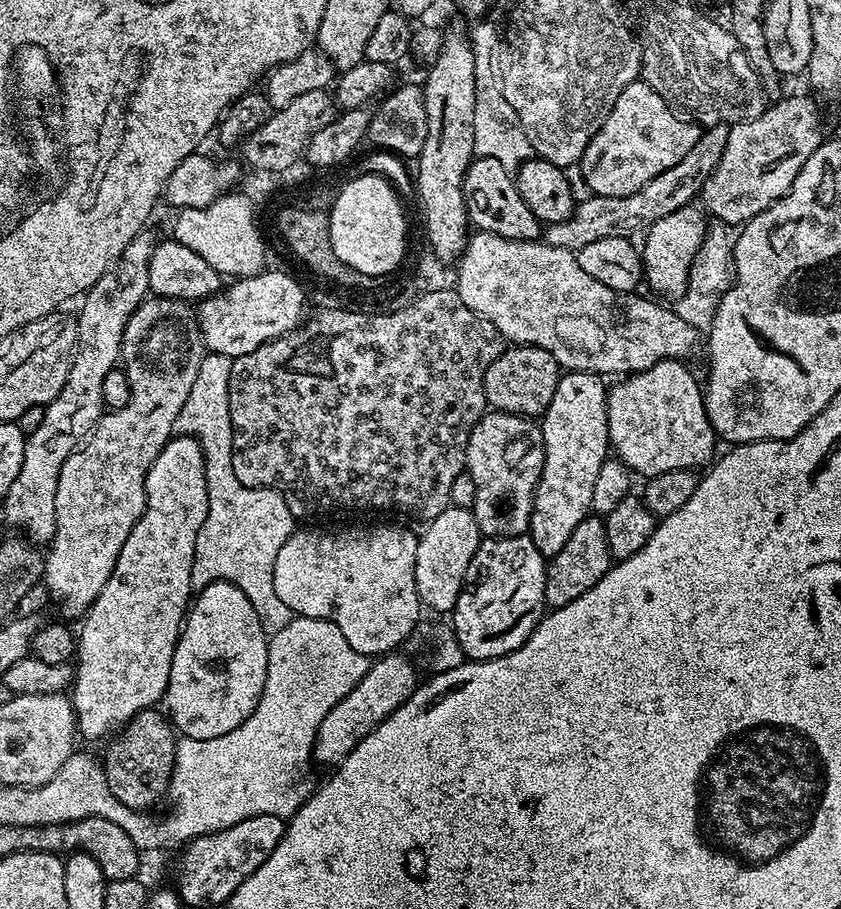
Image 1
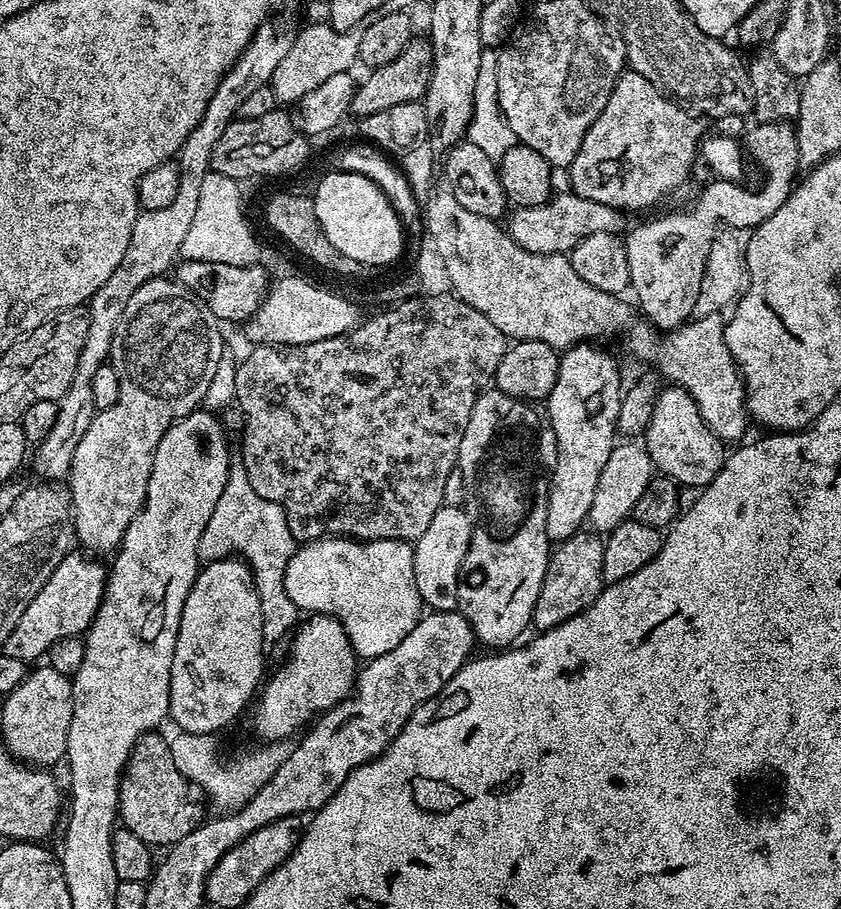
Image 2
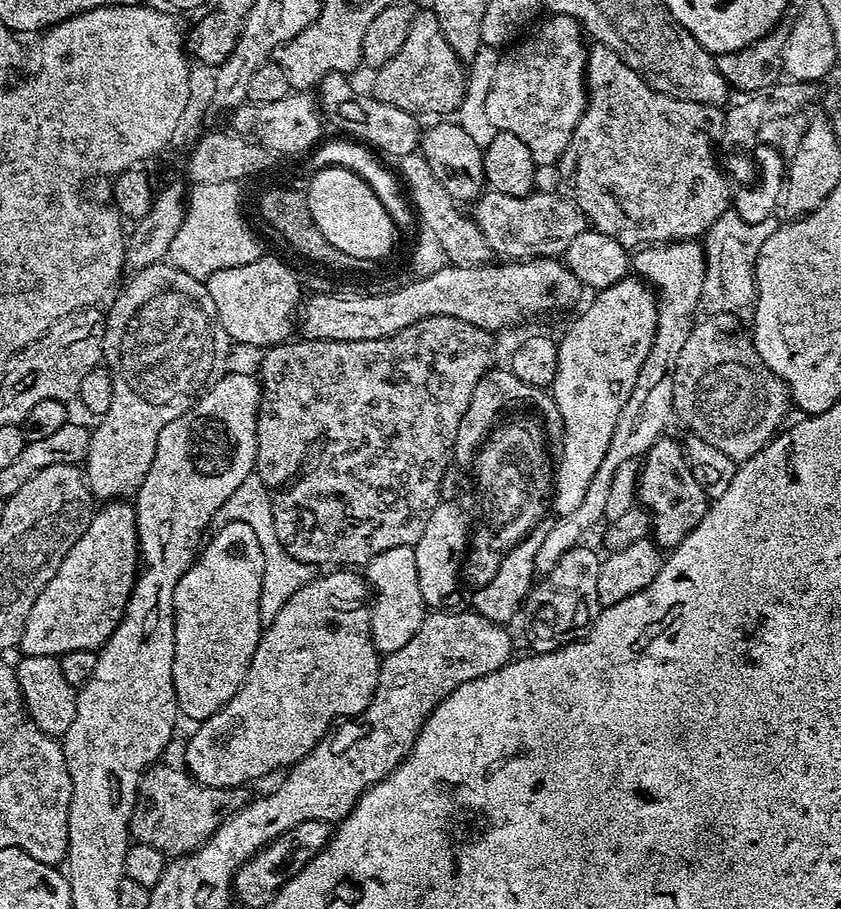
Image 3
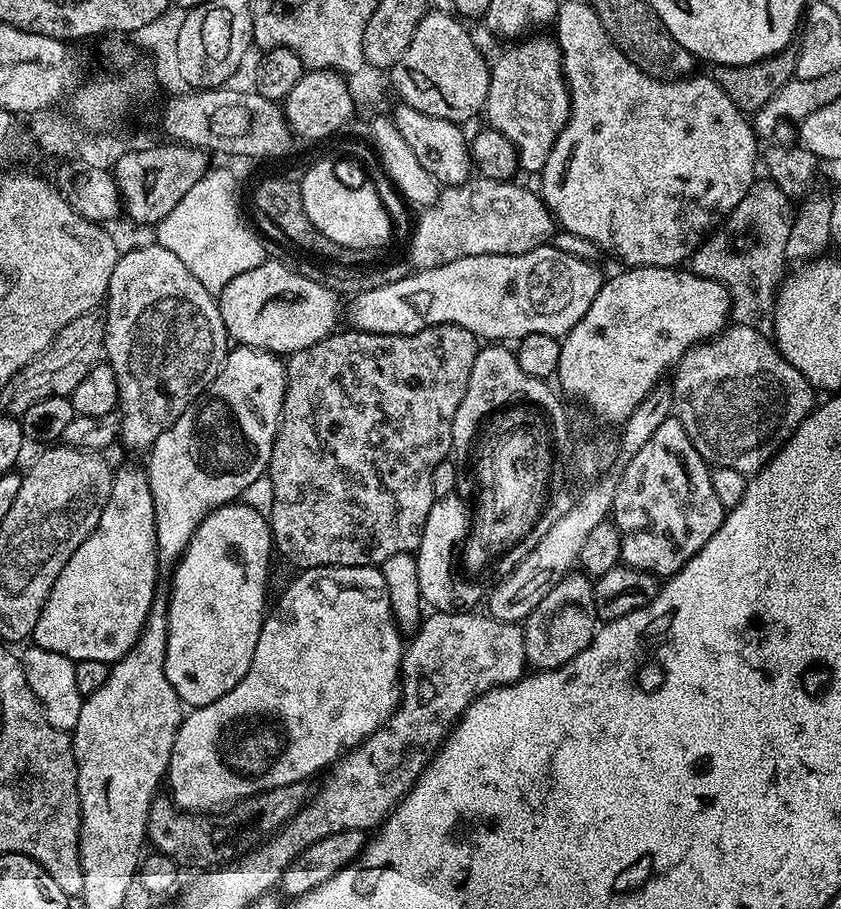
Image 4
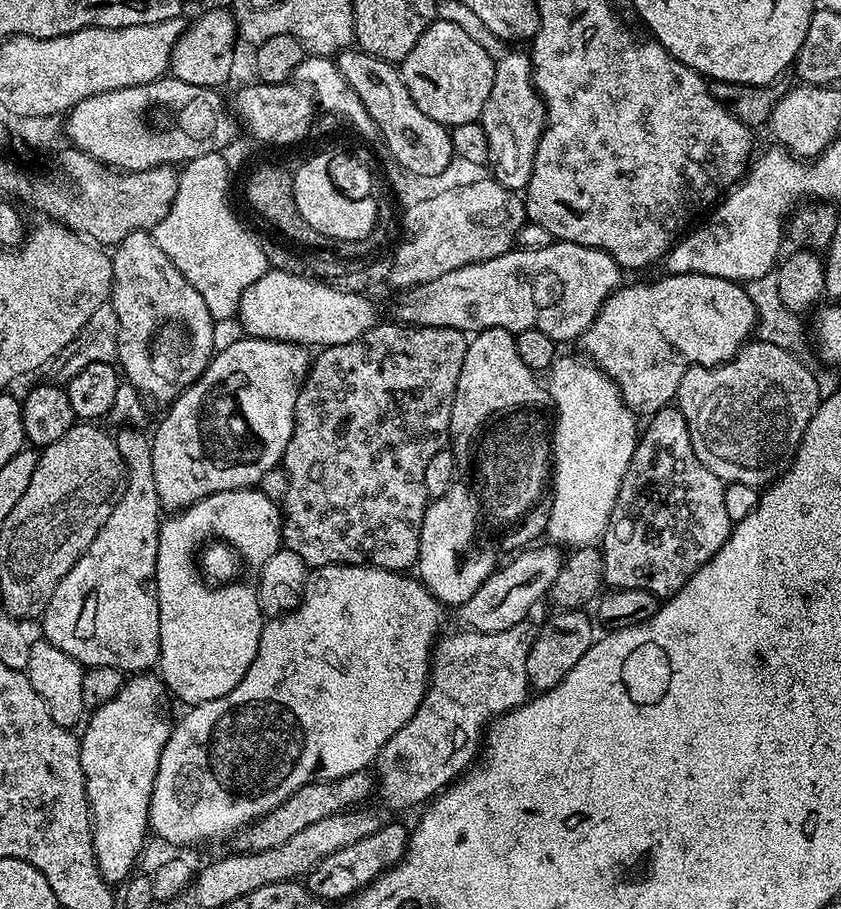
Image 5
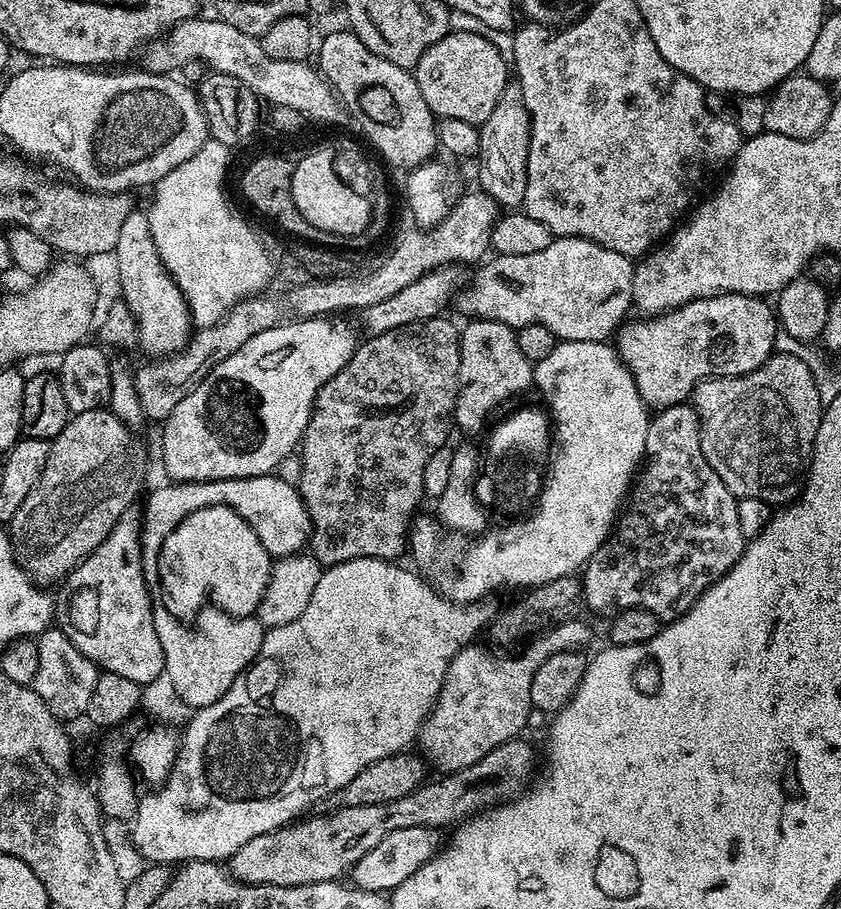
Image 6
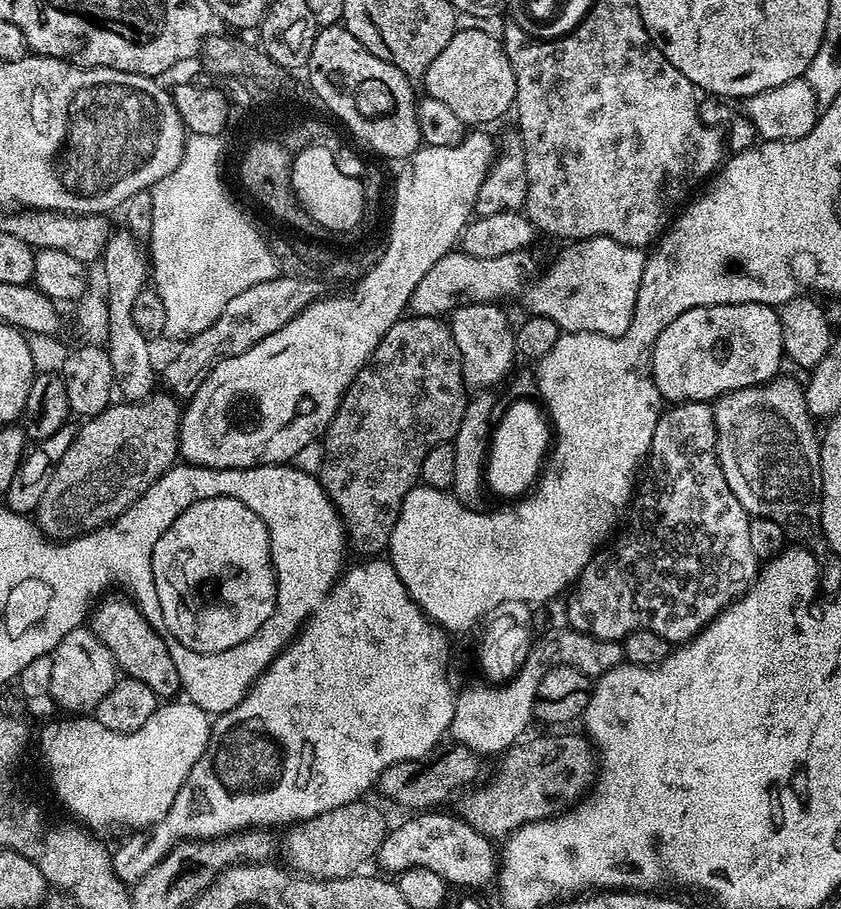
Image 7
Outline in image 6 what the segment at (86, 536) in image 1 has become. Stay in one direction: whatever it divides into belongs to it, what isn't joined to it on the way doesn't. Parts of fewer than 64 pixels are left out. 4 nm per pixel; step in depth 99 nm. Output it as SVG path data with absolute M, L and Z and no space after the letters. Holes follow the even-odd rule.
M134 210L130 218L126 218L122 231L118 233L114 259L116 272L120 275L120 288L124 291L123 303L127 304L136 319L139 347L156 352L152 354L175 354L182 351L194 331L191 311L182 290L166 270L158 254L158 246L154 246L147 211Z

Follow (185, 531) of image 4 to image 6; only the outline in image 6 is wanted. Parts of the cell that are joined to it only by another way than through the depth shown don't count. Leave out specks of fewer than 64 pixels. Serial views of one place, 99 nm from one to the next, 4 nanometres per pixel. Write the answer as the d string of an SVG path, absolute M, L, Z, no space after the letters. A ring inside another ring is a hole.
M340 318L298 320L279 324L270 330L262 330L262 334L254 334L254 338L250 338L250 342L246 342L246 346L242 346L240 352L230 354L230 358L226 358L226 362L218 362L214 365L206 374L206 378L202 378L202 382L198 386L194 386L194 390L190 390L190 394L186 394L186 398L182 398L182 402L178 402L178 406L174 406L174 414L170 414L167 420L163 421L164 437L160 440L160 452L164 455L164 468L168 471L167 479L182 484L197 484L198 482L218 482L219 480L241 480L251 476L267 476L275 473L282 458L291 456L297 451L300 440L304 437L306 426L312 417L316 396L322 390L322 386L331 376L338 374L338 370L342 370L342 366L346 362L350 362L350 358L356 352L358 337L352 333L348 325L336 319Z

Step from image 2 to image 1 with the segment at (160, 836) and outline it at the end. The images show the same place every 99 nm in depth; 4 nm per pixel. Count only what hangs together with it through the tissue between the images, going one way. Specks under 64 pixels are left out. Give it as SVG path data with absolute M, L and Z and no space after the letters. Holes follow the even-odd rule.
M156 708L142 710L134 718L130 718L124 725L107 741L108 749L102 755L106 782L110 786L110 794L118 798L126 806L137 810L152 810L160 799L165 799L168 785L172 782L172 771L176 761L176 741L177 733L174 731L167 715Z

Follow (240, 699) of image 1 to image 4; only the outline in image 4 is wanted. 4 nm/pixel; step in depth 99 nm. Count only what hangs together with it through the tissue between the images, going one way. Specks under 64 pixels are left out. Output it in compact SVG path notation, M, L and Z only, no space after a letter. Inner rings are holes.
M242 502L223 504L192 535L188 551L175 565L180 580L170 580L172 596L168 600L168 657L164 669L181 705L193 709L218 702L250 670L266 615L263 568L268 548L270 552L272 547L265 513ZM228 595L232 595L229 605L224 604Z

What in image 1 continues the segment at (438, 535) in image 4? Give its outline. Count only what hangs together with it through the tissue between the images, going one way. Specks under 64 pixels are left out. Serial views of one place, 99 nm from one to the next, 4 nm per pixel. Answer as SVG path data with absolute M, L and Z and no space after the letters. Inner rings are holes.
M449 506L442 510L442 514L438 514L438 518L427 521L425 528L428 529L424 533L421 531L418 536L414 570L420 602L425 609L433 608L436 612L448 614L464 587L464 575L470 566L470 558L474 558L480 545L480 527L469 509Z

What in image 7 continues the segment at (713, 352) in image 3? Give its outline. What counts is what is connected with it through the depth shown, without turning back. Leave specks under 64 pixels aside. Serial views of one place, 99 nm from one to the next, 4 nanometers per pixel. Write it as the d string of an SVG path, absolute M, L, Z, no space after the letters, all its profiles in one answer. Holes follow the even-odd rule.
M777 375L776 379L767 380L765 384L727 392L725 396L717 398L712 404L716 427L716 453L722 466L722 474L726 474L726 486L734 490L734 498L742 502L749 517L770 518L770 522L778 522L778 526L785 530L792 531L793 528L796 532L812 532L821 527L821 437L818 435L818 428L816 432L815 426L812 425L815 424L814 417L806 406L805 385L784 375Z

